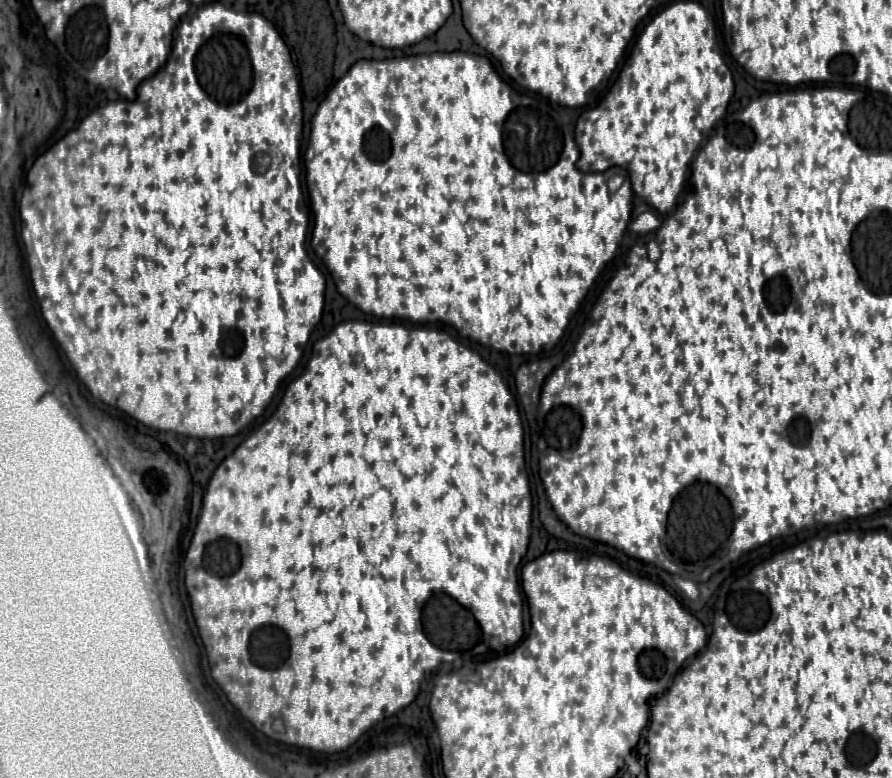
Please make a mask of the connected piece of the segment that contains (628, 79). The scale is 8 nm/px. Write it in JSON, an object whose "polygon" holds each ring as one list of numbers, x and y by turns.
{"polygon":[[671,3,643,29,607,97,599,103,599,107,587,111,577,123,575,139,581,151,577,169,583,173,597,173,609,167,623,167,631,177,635,195,657,213,669,215,685,189,695,151,723,117,733,91,735,85,731,71,725,65,715,41,713,19,699,3]]}

